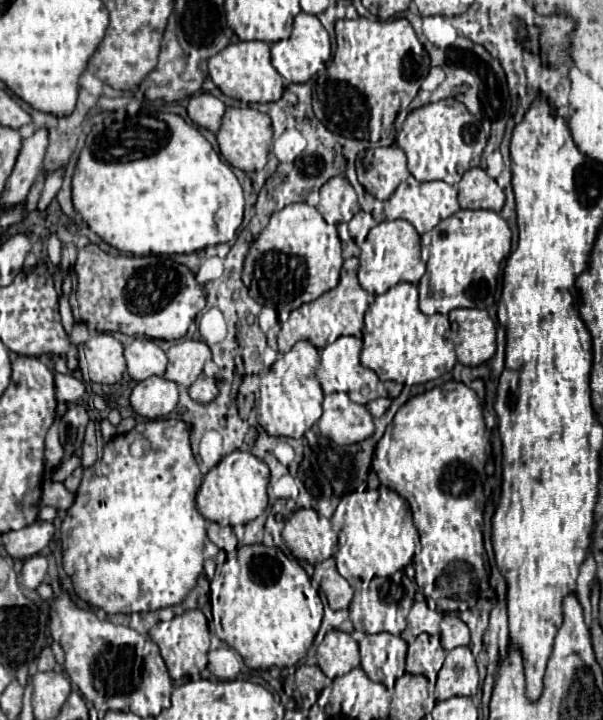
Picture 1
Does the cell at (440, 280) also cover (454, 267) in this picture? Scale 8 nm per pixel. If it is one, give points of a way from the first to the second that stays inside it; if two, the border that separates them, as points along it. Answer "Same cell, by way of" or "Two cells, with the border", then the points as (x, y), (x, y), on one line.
Same cell, by way of (444, 272)

